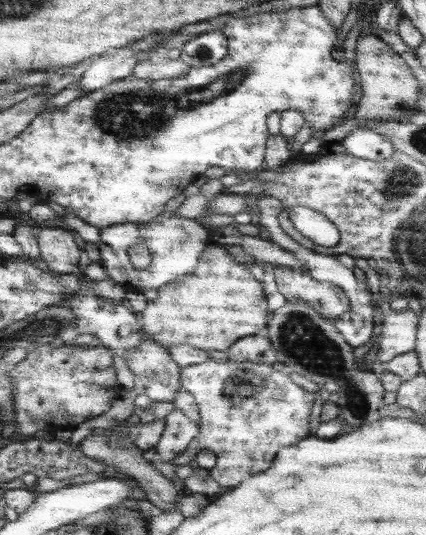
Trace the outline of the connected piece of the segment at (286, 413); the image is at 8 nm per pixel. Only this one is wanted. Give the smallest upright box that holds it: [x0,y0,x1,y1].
[170,359,314,489]

